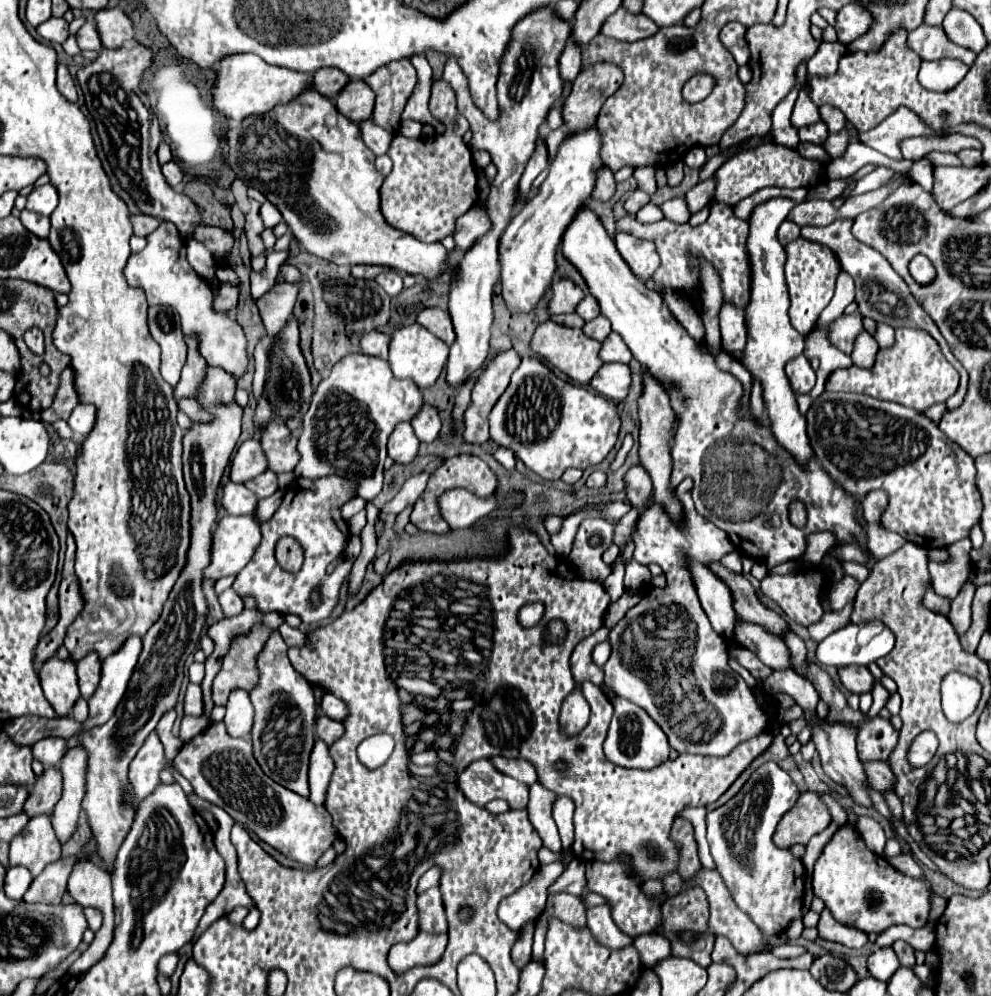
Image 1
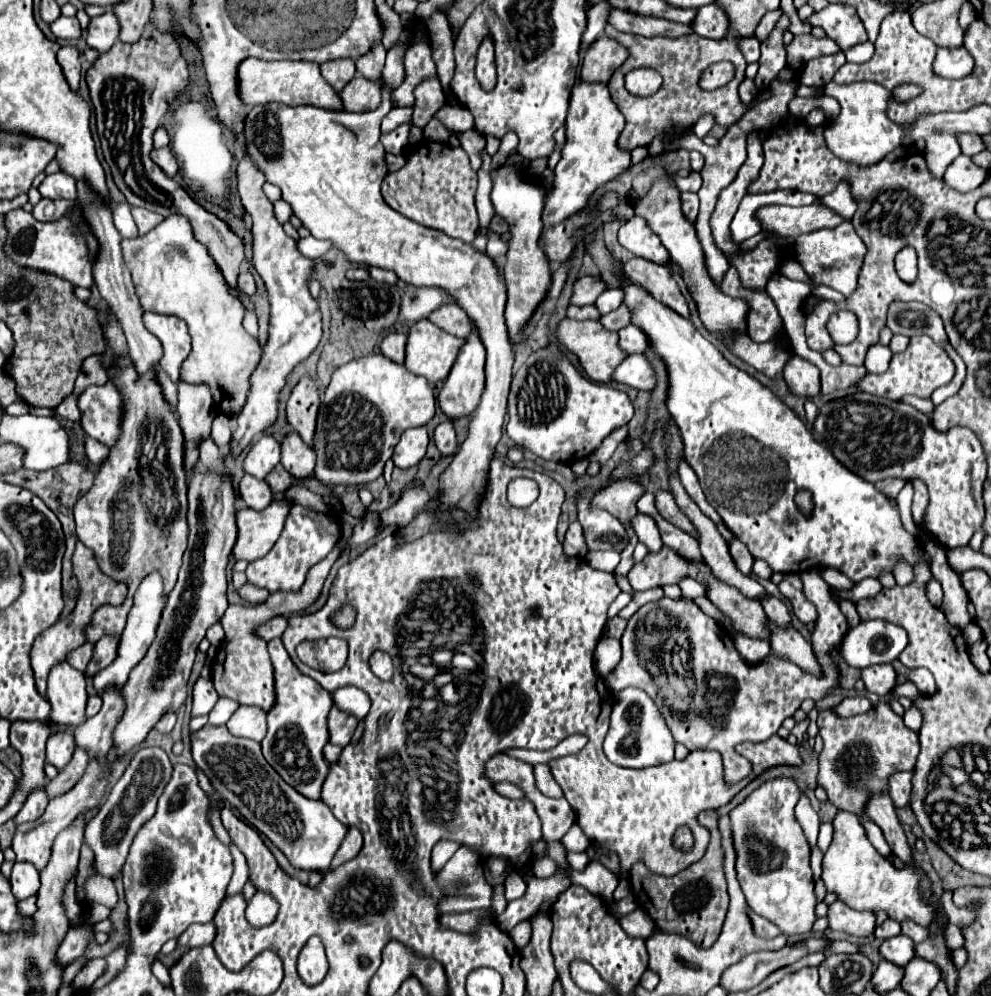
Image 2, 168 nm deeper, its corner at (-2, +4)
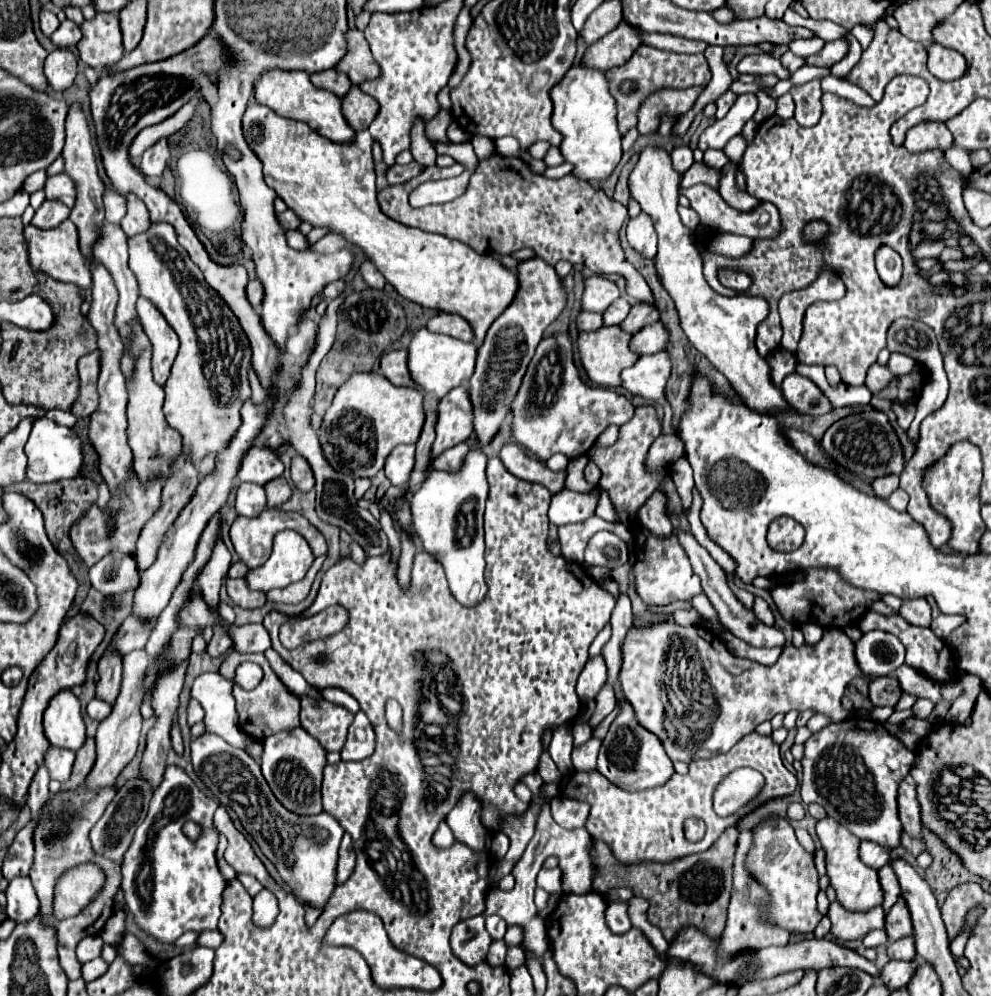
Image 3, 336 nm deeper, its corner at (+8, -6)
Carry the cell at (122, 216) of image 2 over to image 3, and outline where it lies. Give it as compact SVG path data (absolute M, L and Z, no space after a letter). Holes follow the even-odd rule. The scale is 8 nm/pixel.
M105 186L103 202L105 202L105 220L119 224L121 218L125 216L125 198L119 192L115 192L113 188Z

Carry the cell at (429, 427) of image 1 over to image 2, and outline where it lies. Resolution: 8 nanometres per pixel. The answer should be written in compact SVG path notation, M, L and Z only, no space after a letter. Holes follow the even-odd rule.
M441 422L441 424L433 430L433 440L435 440L435 444L437 444L437 448L439 448L441 454L451 454L451 452L455 452L455 448L457 448L455 438L457 438L457 434L455 434L451 422Z

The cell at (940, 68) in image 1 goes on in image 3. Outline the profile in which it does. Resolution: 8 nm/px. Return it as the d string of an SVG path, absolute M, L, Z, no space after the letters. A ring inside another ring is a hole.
M931 42L929 52L929 72L939 80L957 80L965 72L965 58L951 48L945 48L937 42Z

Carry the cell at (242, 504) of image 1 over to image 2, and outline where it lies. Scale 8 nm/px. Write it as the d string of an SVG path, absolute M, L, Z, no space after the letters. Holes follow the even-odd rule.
M245 474L239 484L239 498L253 510L263 510L273 500L269 484L249 474Z

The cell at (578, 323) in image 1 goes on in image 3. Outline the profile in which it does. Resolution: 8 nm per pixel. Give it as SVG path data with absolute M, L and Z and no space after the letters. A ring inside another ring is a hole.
M581 312L581 316L577 318L577 326L583 332L599 330L603 326L603 314L599 314L599 312Z

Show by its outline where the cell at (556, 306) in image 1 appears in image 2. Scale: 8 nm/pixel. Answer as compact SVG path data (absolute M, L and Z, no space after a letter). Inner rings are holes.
M583 276L583 278L575 280L575 284L573 284L571 304L575 304L575 306L593 304L603 290L605 290L605 284L597 276Z

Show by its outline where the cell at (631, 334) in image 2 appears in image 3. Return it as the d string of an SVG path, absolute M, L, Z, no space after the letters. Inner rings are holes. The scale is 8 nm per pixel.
M655 322L651 326L645 326L643 330L639 330L633 340L631 340L631 350L635 350L637 354L655 354L665 350L669 342L669 332L665 330L663 322Z

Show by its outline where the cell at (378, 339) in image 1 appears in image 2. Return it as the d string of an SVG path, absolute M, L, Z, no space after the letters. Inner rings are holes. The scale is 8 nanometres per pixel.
M387 334L381 342L381 354L387 356L389 360L395 360L395 362L401 362L403 364L403 358L405 358L405 340L407 336L405 334Z

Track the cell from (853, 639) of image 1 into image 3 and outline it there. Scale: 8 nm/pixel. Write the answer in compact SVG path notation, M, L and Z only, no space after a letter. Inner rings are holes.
M871 630L855 646L857 662L868 676L891 676L905 662L905 646L889 632Z

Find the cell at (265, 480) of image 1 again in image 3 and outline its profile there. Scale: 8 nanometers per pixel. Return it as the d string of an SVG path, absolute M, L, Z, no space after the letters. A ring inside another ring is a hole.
M283 476L267 482L265 484L265 492L267 492L267 506L269 508L277 508L277 506L285 504L291 498L291 494L293 494L289 482Z

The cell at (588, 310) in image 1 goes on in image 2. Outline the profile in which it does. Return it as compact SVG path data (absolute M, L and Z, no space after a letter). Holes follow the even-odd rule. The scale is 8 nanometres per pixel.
M607 288L607 290L597 298L595 308L597 308L597 310L601 312L601 316L603 316L603 314L615 310L621 302L623 302L623 292L617 290L617 288Z

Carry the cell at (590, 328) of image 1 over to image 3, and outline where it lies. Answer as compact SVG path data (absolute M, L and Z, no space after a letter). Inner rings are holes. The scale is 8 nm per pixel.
M637 302L637 304L631 308L627 320L621 324L621 328L627 330L627 332L631 332L631 334L635 334L635 332L641 330L643 326L653 324L653 322L657 322L657 320L659 320L659 310L657 310L657 306L647 304L647 302Z

